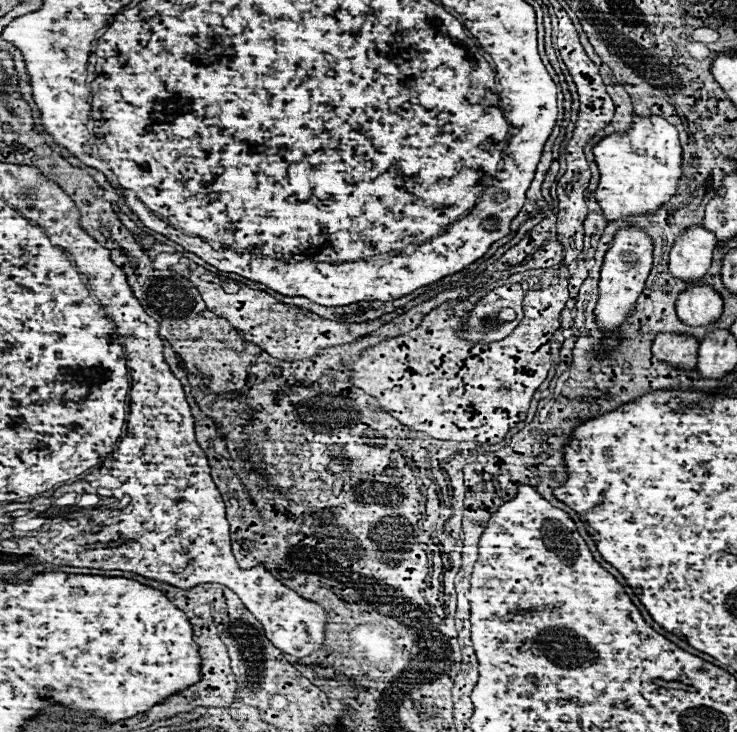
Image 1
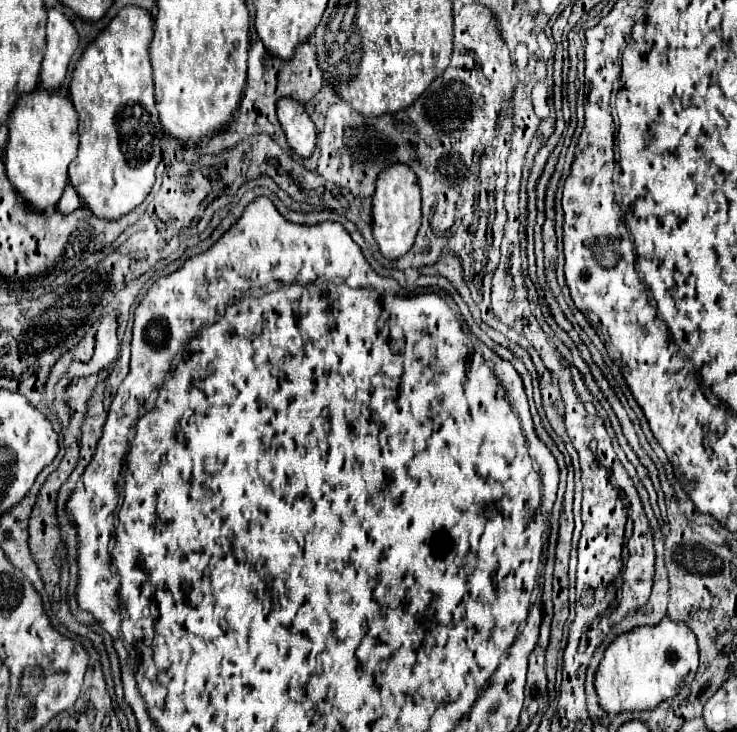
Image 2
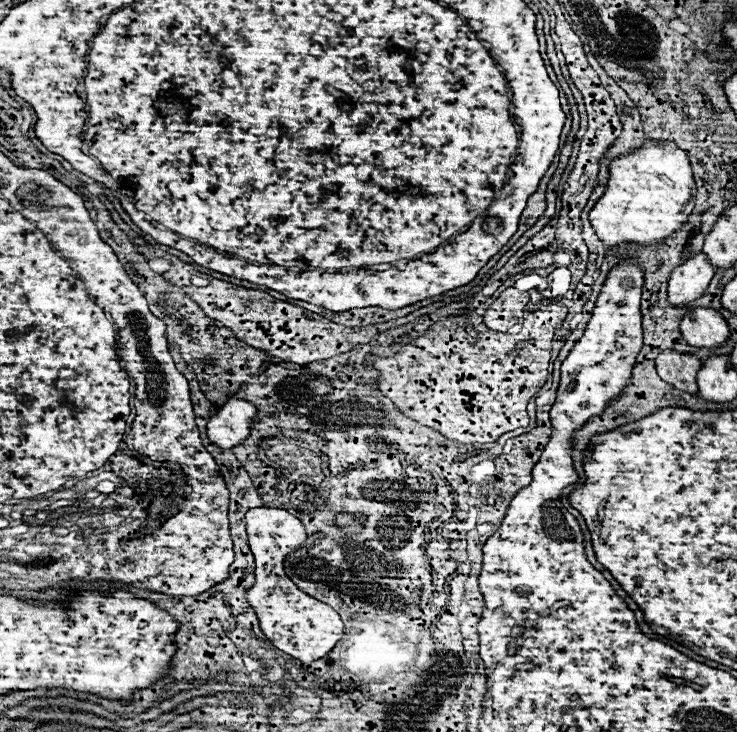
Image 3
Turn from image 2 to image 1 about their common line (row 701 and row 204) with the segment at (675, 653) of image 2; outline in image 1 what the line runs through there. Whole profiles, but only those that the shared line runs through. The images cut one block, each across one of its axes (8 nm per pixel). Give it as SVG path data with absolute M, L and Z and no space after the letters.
M634 116L632 130L626 134L610 134L594 146L594 158L600 168L600 184L596 202L600 204L606 220L626 216L648 216L660 210L678 190L680 180L680 144L678 130L664 118Z

